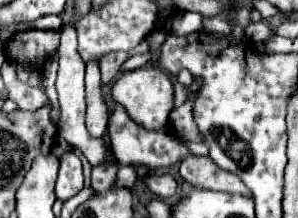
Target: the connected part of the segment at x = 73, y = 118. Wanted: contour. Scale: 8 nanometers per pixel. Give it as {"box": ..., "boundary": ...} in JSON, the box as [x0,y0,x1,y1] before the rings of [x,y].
{"box":[57,25,109,165],"boundary":[[[71,25],[61,27],[61,45],[59,45],[59,75],[57,75],[57,93],[61,105],[61,121],[59,121],[59,137],[63,137],[69,145],[83,151],[91,165],[99,165],[109,149],[101,139],[91,139],[85,129],[85,63],[77,53],[77,35]]]}

